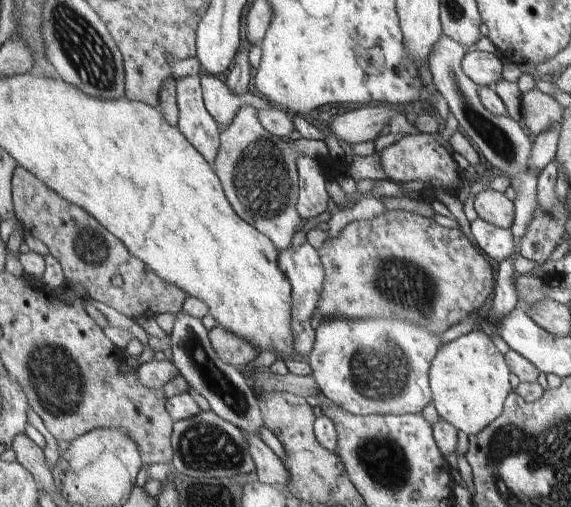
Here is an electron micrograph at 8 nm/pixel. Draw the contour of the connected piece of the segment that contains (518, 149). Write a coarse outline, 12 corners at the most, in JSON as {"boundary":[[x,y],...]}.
{"boundary":[[436,42],[433,83],[476,149],[511,180],[529,172],[532,139],[510,116],[494,115],[464,71],[468,52]]}

